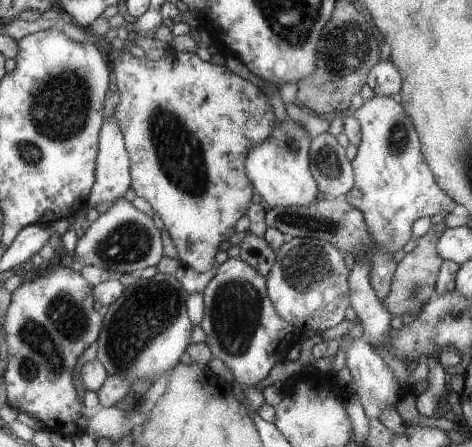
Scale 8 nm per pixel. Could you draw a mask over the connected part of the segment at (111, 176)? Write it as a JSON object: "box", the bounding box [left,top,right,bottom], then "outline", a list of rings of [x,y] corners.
{"box":[88,116,131,208],"outline":[[[113,116],[106,118],[99,129],[94,177],[88,208],[100,203],[110,206],[131,185],[129,157],[122,132]]]}

